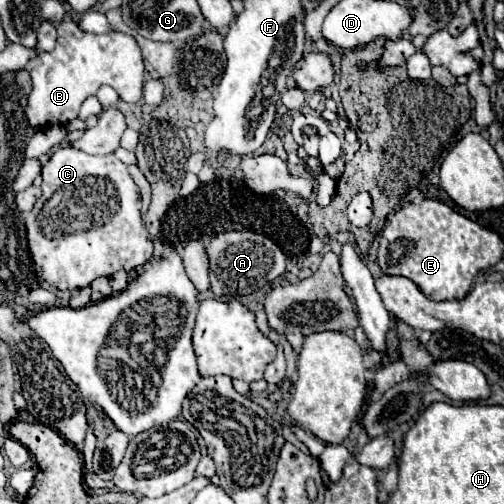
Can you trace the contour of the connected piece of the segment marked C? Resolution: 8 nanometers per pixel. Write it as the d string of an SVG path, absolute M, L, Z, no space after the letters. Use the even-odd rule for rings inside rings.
M61 145L43 165L43 195L25 217L29 251L41 277L57 289L81 289L95 277L141 267L153 251L141 223L139 187L115 155L99 157ZM125 213L125 215L123 215Z

